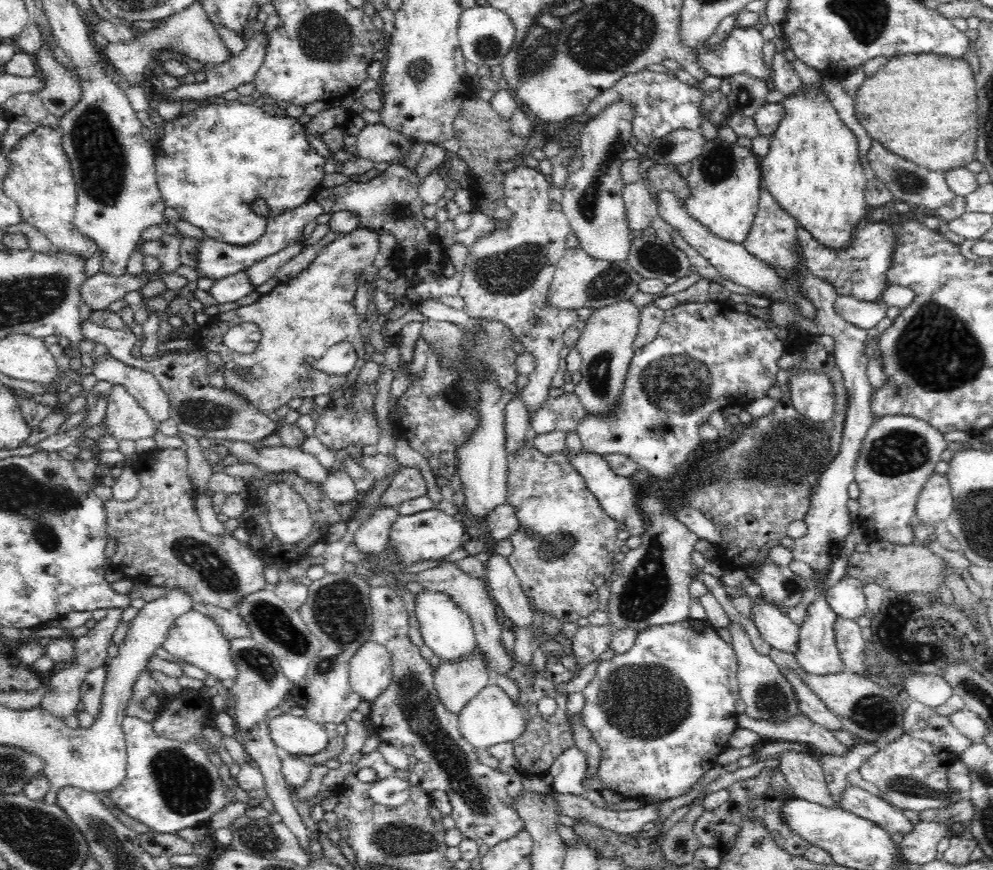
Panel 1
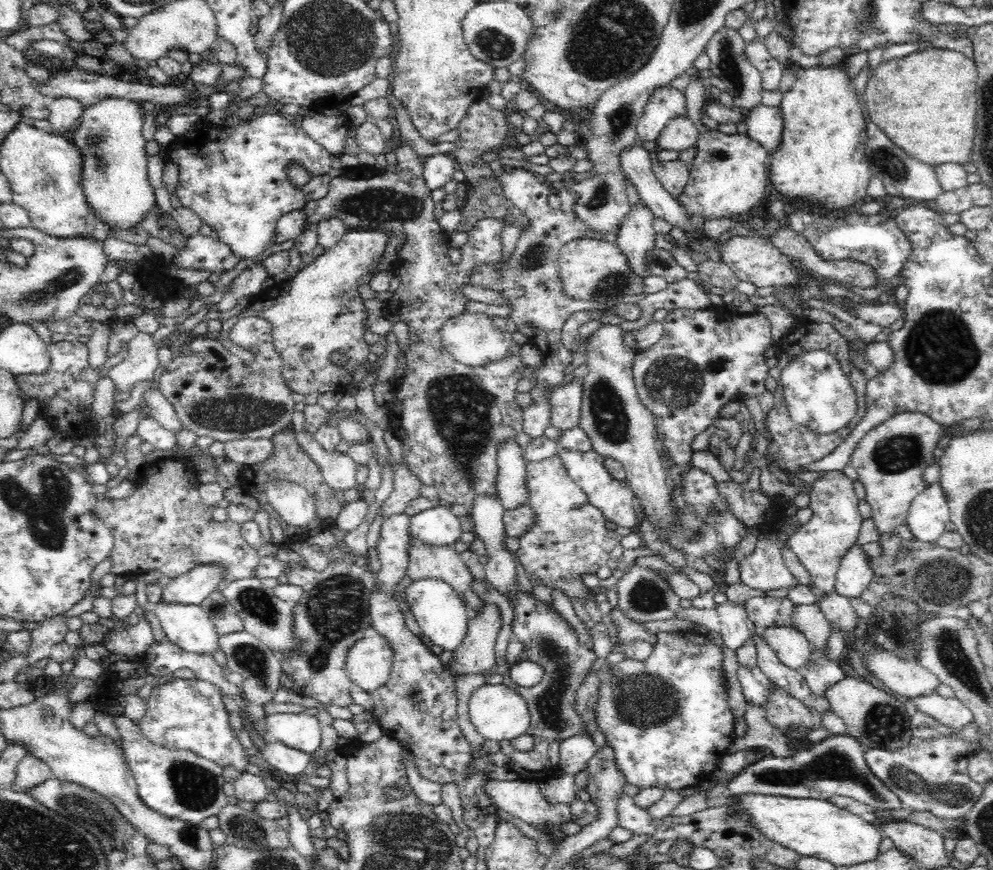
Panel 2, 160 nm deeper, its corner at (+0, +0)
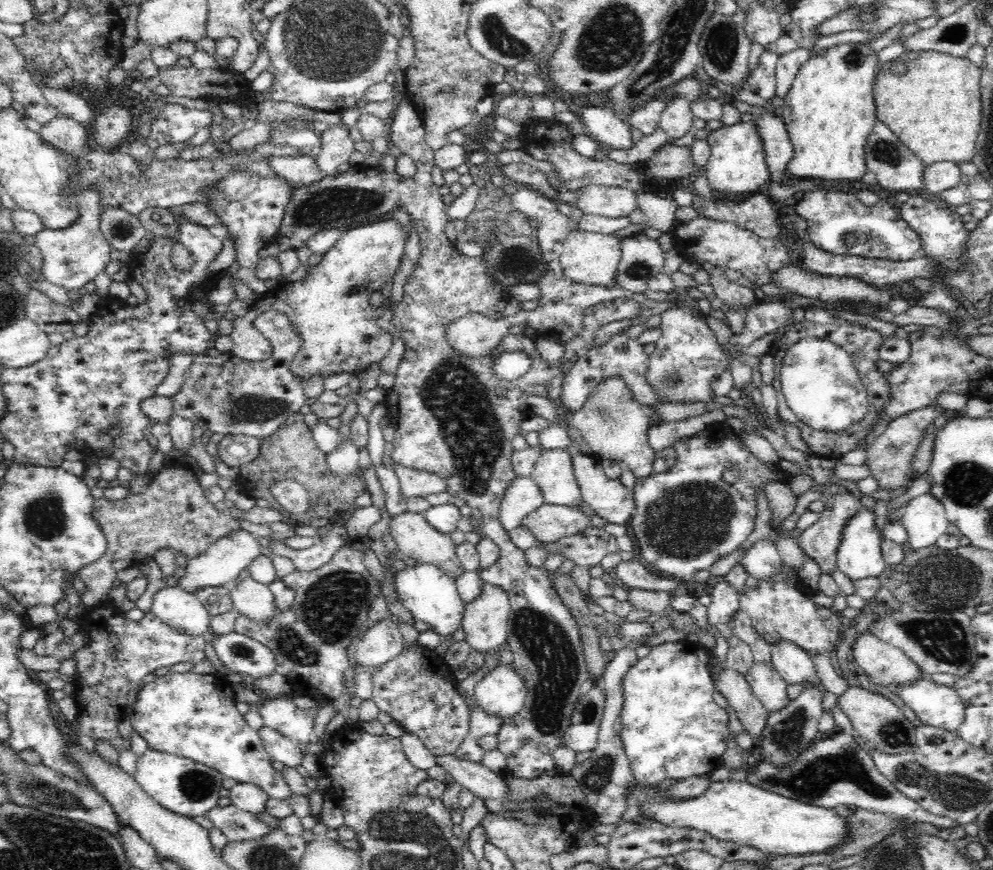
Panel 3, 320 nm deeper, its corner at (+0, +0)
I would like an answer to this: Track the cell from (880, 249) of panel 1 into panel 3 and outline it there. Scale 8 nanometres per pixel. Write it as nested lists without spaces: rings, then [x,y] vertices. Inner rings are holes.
[[[818,189],[815,192],[806,192],[804,197],[792,206],[791,212],[793,215],[804,216],[807,220],[809,240],[823,252],[834,255],[862,256],[866,259],[888,259],[894,261],[914,259],[921,252],[922,241],[919,234],[902,219],[897,206],[889,204],[886,199],[881,198],[873,206],[867,206],[856,197],[856,194]]]

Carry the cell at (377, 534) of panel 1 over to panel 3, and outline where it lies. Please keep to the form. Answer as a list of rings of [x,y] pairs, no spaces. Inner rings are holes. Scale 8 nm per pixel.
[[[400,464],[394,470],[400,481],[400,493],[406,500],[415,496],[425,498],[429,494],[446,492],[446,479],[442,479],[442,475],[406,468]]]

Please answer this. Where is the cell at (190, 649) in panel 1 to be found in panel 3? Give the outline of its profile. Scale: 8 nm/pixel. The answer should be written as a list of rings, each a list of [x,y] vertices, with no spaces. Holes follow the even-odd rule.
[[[174,582],[156,592],[151,612],[176,632],[190,636],[211,632],[209,611],[195,594],[180,590]]]

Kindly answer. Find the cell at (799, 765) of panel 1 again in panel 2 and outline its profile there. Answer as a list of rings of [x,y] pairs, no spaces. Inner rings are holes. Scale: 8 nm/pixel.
[[[748,703],[745,713],[743,719],[748,727],[746,734],[742,738],[737,737],[732,741],[728,747],[729,753],[739,750],[751,752],[754,748],[770,748],[774,757],[793,757],[794,753],[788,747],[788,736],[767,723],[764,707]]]

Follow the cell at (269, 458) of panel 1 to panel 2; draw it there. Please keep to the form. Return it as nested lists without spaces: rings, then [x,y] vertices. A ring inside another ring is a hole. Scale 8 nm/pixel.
[[[241,438],[225,442],[224,457],[236,464],[255,465],[273,455],[273,442],[268,438]]]

